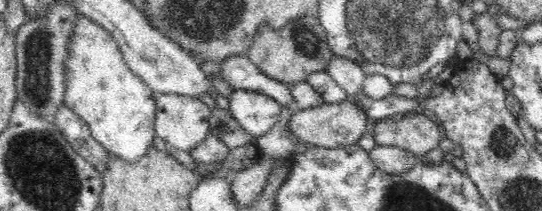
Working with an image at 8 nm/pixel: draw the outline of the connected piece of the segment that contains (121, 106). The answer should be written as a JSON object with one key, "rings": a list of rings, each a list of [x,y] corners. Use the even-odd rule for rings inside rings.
{"rings":[[[76,17],[67,47],[64,105],[87,123],[92,136],[110,156],[137,162],[155,140],[155,92],[125,64],[117,42],[88,17]]]}

